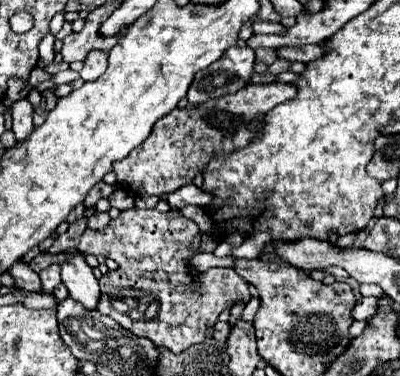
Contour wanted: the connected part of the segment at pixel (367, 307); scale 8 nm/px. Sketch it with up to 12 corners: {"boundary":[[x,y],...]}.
{"boundary":[[359,298],[353,320],[369,320],[377,312],[377,298]]}

